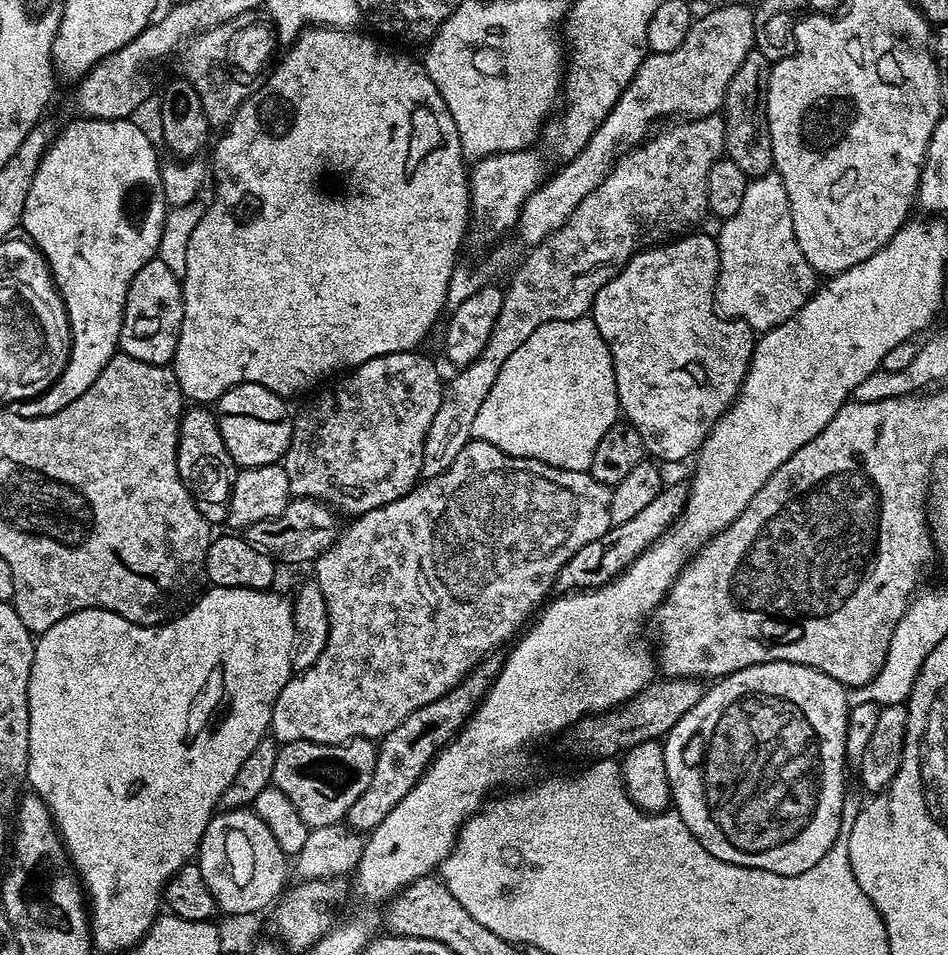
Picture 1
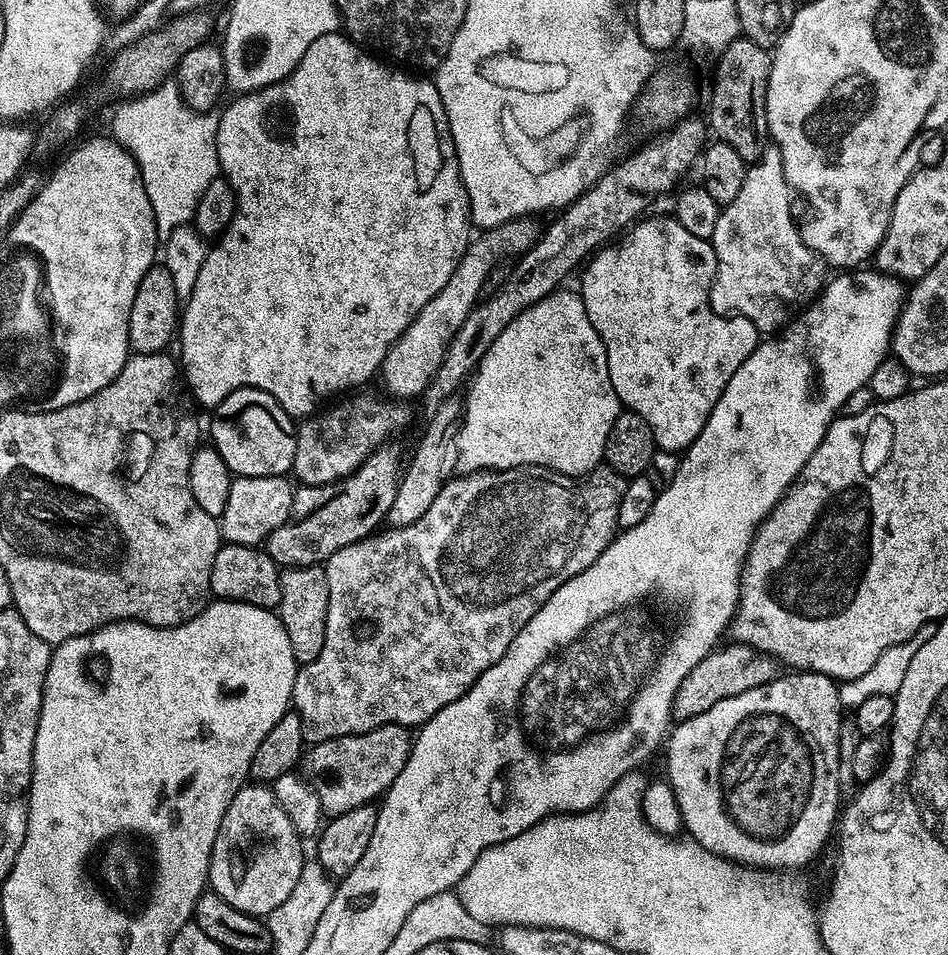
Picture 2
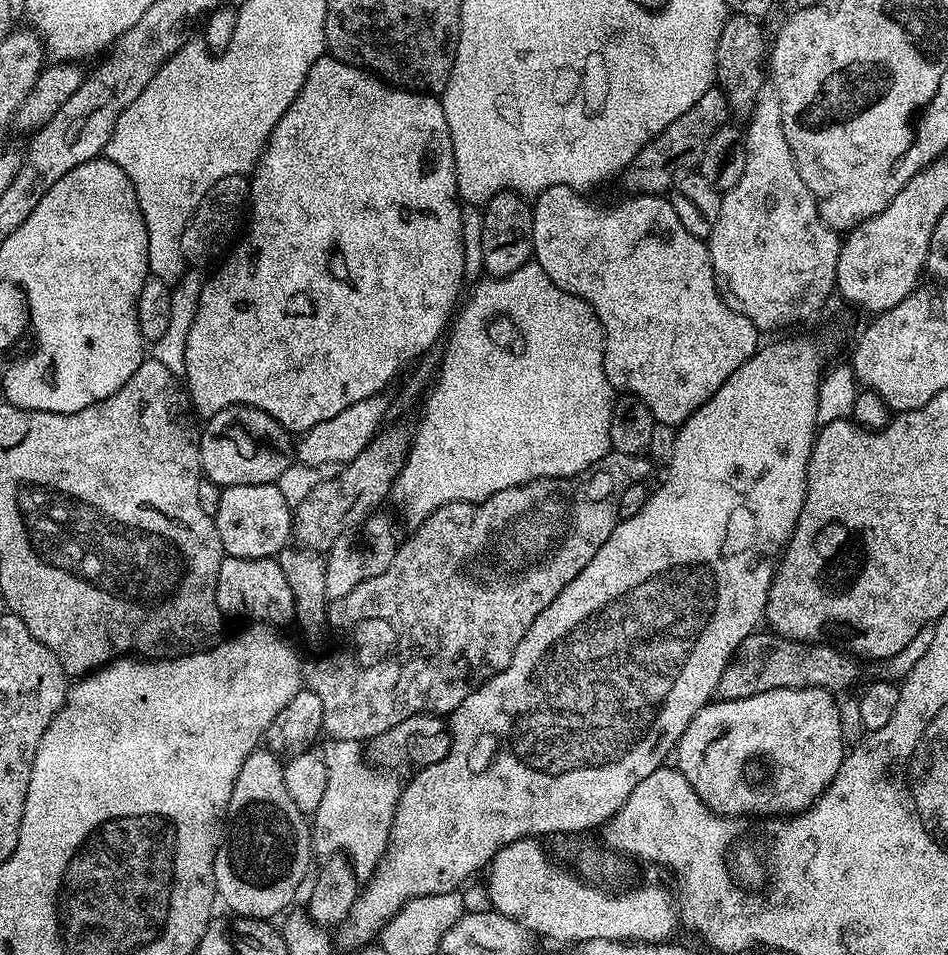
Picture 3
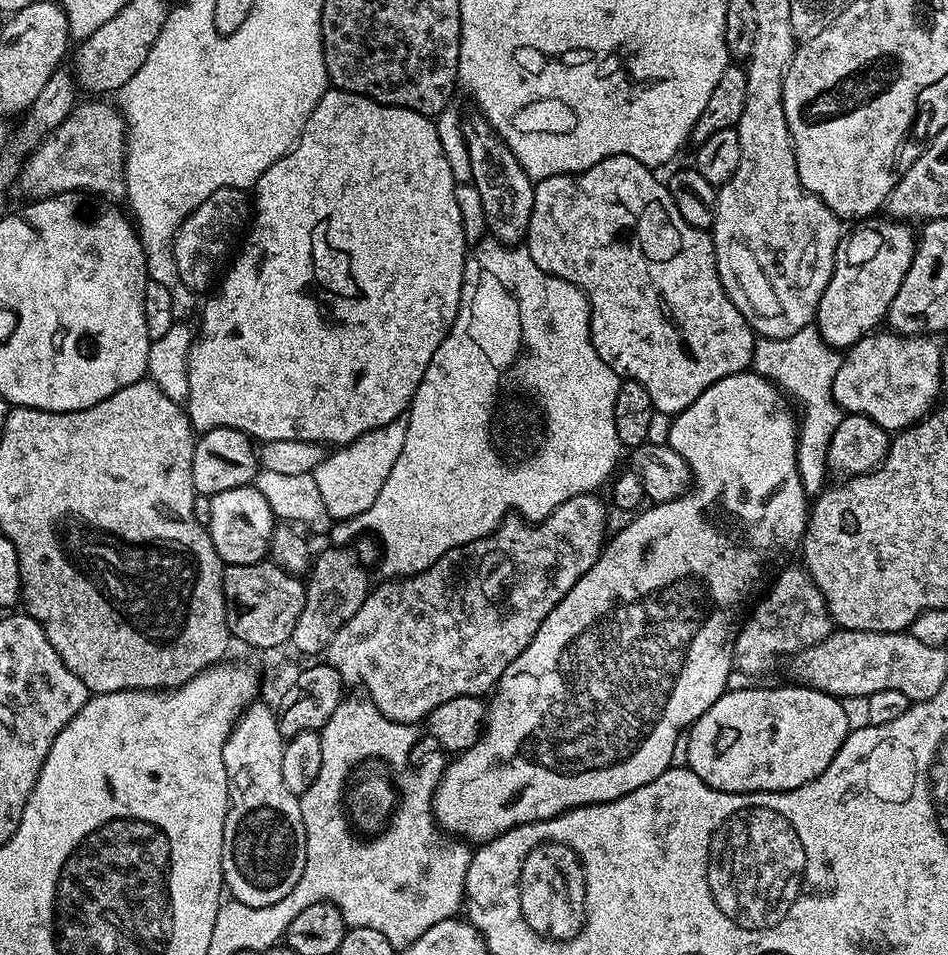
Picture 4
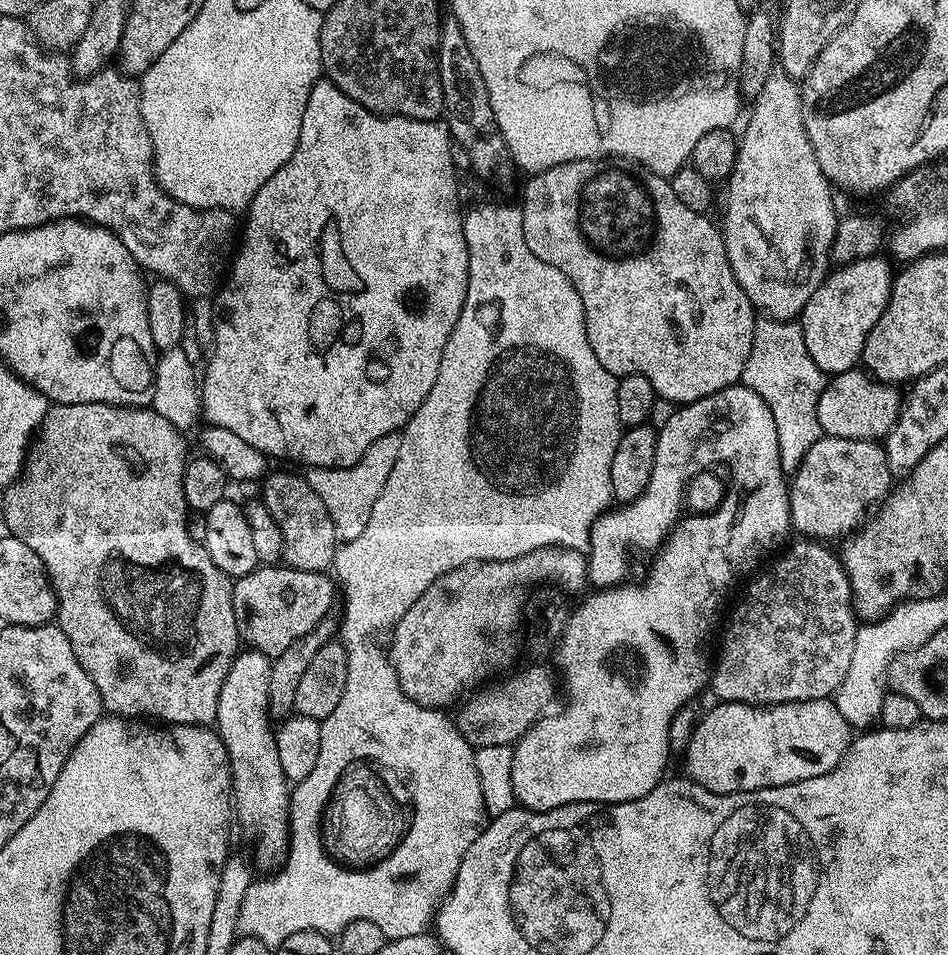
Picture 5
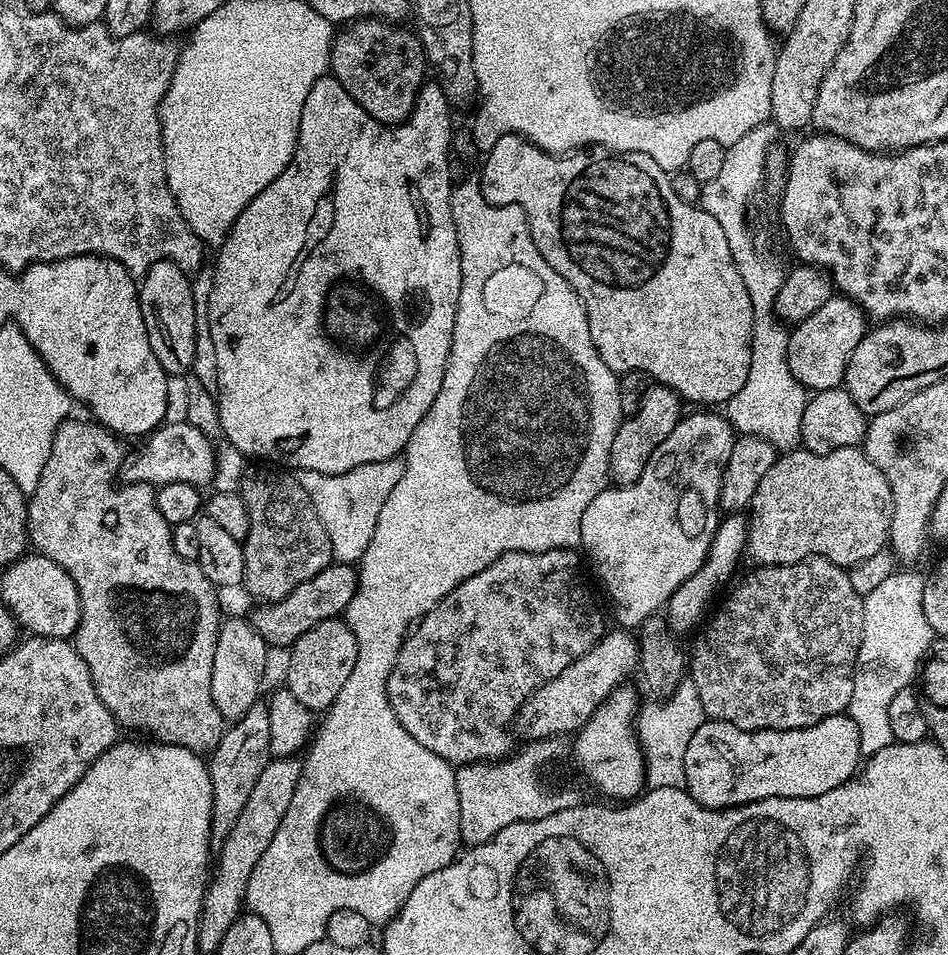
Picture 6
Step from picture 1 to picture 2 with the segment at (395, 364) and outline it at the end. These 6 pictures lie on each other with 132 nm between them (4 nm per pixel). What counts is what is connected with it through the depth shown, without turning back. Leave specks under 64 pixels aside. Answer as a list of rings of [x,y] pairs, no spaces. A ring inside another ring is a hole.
[[[356,396],[345,404],[336,404],[328,409],[325,407],[307,417],[296,429],[292,467],[295,479],[301,485],[329,484],[335,480],[343,480],[345,476],[358,470],[358,466],[366,462],[368,455],[375,448],[381,447],[391,437],[388,435],[404,420],[405,405],[388,398],[383,399]]]

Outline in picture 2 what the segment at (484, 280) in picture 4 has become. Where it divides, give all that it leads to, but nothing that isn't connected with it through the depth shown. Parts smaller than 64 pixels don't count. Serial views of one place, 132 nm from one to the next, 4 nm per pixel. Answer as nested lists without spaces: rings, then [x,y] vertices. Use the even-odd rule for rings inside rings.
[[[564,291],[551,292],[549,296],[539,300],[537,304],[522,310],[522,314],[518,314],[518,318],[514,318],[514,322],[510,322],[510,326],[506,326],[506,330],[502,330],[502,334],[498,334],[498,338],[494,338],[494,342],[486,350],[486,354],[480,359],[480,363],[477,364],[474,375],[467,385],[467,387],[469,386],[468,397],[463,397],[462,400],[462,419],[456,434],[456,445],[458,446],[457,473],[467,474],[501,468],[520,468],[523,464],[537,464],[543,468],[553,468],[555,472],[561,472],[567,476],[587,476],[604,460],[606,438],[610,438],[610,426],[614,426],[614,422],[619,418],[622,405],[618,394],[614,394],[614,386],[610,382],[610,370],[606,362],[606,346],[602,342],[598,330],[594,330],[594,326],[586,314],[584,299],[575,291]]]

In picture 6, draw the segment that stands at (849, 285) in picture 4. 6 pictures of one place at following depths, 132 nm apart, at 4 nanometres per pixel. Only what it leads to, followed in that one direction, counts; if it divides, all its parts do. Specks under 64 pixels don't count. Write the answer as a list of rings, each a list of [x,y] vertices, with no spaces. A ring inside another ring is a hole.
[[[833,294],[829,300],[822,302],[822,306],[818,306],[818,310],[814,310],[814,314],[810,314],[810,318],[806,318],[791,329],[788,337],[788,361],[792,373],[804,383],[805,388],[818,393],[843,385],[850,354],[854,354],[858,342],[862,342],[866,331],[864,320],[866,321],[866,313],[855,300],[850,300],[843,294]]]

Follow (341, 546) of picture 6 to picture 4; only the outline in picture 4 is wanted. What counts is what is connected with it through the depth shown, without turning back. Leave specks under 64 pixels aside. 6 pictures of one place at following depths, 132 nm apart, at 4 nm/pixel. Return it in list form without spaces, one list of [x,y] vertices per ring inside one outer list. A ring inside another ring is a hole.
[[[400,417],[386,426],[376,427],[364,435],[360,435],[354,443],[339,447],[325,455],[324,460],[312,471],[314,481],[318,484],[318,491],[335,521],[348,520],[364,513],[374,504],[382,485],[394,468],[398,455],[406,442],[408,429],[407,417]]]

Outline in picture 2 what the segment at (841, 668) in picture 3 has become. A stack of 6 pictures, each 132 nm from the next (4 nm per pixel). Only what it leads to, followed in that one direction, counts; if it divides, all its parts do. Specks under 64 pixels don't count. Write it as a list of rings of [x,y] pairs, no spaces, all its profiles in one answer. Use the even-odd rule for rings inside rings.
[[[728,642],[723,646],[713,648],[686,678],[682,678],[682,686],[678,686],[676,697],[672,703],[672,719],[679,722],[689,720],[702,710],[710,710],[714,702],[722,702],[722,698],[732,698],[734,694],[742,694],[742,690],[748,690],[754,686],[760,686],[776,679],[778,675],[778,661],[776,657],[759,652],[749,644]]]

